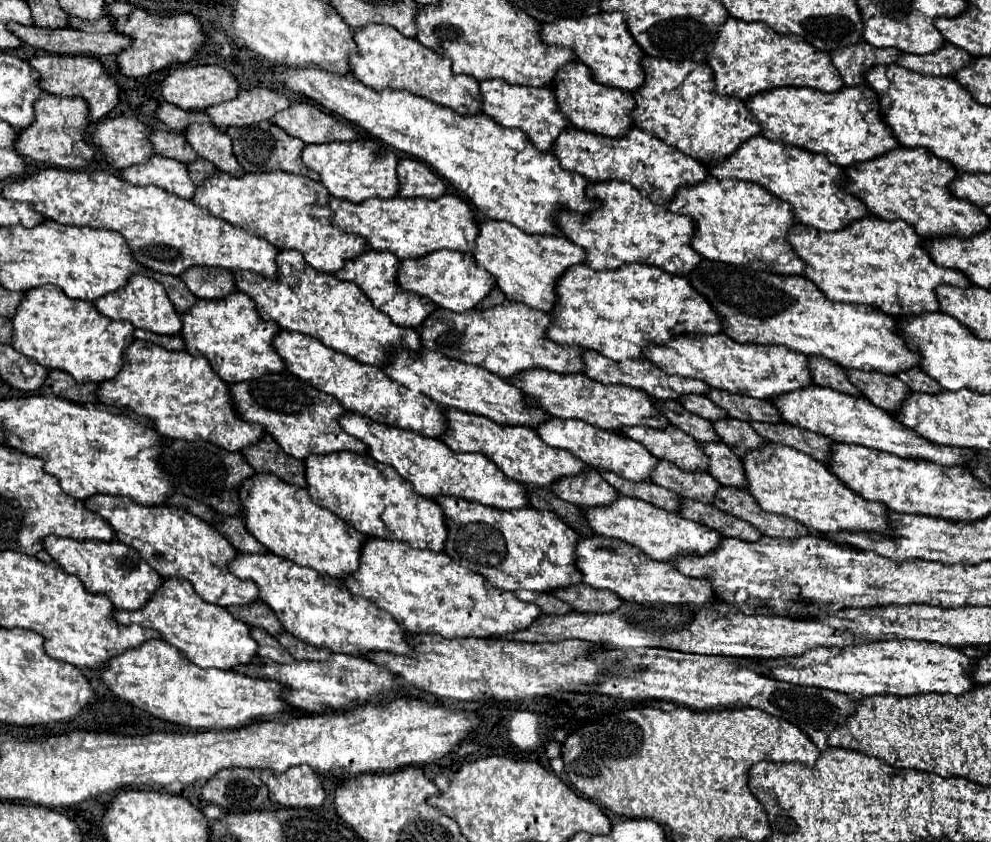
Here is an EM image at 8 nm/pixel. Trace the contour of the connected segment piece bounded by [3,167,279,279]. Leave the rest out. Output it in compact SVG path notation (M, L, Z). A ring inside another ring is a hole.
M45 169L39 171L37 175L31 175L27 179L17 179L13 183L9 183L3 189L3 197L13 199L13 201L23 201L33 205L33 209L37 209L39 213L43 213L45 217L57 221L57 223L71 223L77 227L95 227L95 229L113 229L117 233L121 233L129 247L135 253L135 259L143 265L147 265L153 271L159 273L169 273L169 275L181 275L183 271L187 271L189 267L223 267L223 269L245 269L245 271L253 271L259 273L267 279L275 279L277 277L277 255L279 249L275 245L271 245L267 239L261 237L251 237L241 229L235 229L233 225L213 217L211 213L207 213L203 207L195 205L191 199L181 199L175 197L173 193L167 193L159 187L135 187L127 181L123 181L121 177L115 177L107 171L65 171L65 169Z

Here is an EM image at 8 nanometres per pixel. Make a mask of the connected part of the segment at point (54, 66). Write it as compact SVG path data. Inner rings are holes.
M43 55L29 61L35 71L41 73L41 89L51 95L61 97L83 97L89 103L89 121L97 123L105 115L113 111L113 107L119 103L119 85L109 75L109 71L97 61L95 57L85 55Z

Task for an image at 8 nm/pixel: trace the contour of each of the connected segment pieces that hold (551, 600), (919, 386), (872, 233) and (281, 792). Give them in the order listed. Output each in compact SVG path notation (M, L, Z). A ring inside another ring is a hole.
M519 591L515 593L519 599L527 601L527 603L535 603L543 609L543 613L547 615L567 615L571 613L571 605L567 605L565 601L559 601L557 597L553 597L551 593L527 593L527 591Z
M919 367L911 369L911 371L905 371L905 373L897 373L897 377L905 385L909 385L909 389L915 391L915 393L931 393L931 389L937 389L933 393L941 393L943 391L943 387L933 377L927 377L927 373L923 373Z
M875 217L859 219L841 231L819 231L797 223L789 231L789 243L807 263L805 277L811 279L831 301L879 305L881 311L903 317L941 311L935 289L939 285L971 287L957 269L939 267L927 255L925 241L905 221L883 221Z
M307 765L291 767L281 775L261 771L261 779L269 787L269 799L283 807L317 809L325 799L319 775Z

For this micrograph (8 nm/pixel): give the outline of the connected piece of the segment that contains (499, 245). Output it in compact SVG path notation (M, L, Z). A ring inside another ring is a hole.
M483 221L479 225L481 233L477 237L477 245L473 249L473 257L475 261L485 267L495 279L497 279L497 285L499 289L507 295L507 299L515 299L515 301L523 301L525 305L533 307L533 309L539 309L539 311L547 311L551 313L557 305L557 281L559 281L559 275L563 275L571 265L579 265L579 263L585 263L585 249L571 243L569 239L561 237L561 235L529 235L529 233L523 233L519 227L511 225L511 223L505 223L505 221Z

